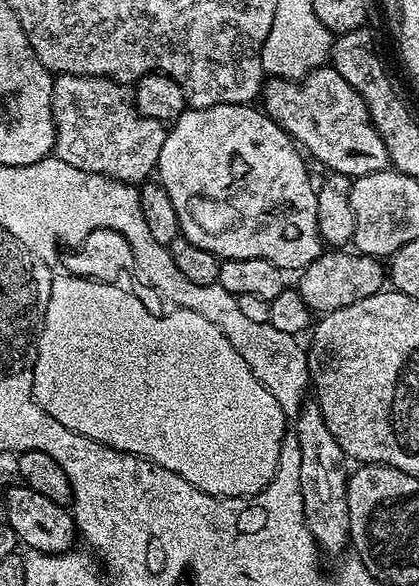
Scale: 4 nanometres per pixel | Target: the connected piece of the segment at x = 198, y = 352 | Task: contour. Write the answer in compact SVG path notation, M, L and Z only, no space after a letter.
M68 274L54 275L51 282L51 294L45 307L45 317L41 323L41 330L37 334L37 363L33 366L33 397L35 402L59 426L67 426L75 434L83 438L91 438L100 444L106 444L108 448L114 448L120 452L126 452L132 456L143 456L145 459L179 474L191 486L203 490L212 496L253 496L256 492L262 492L264 488L273 480L279 466L279 454L281 453L281 444L287 435L287 417L279 406L275 394L267 390L259 378L243 362L239 350L231 346L231 342L215 326L215 322L207 322L203 314L195 314L186 308L179 308L170 311L170 316L156 316L149 312L149 308L140 300L133 296L132 291L124 292L110 284L100 284L94 280L87 280L83 276L70 276Z

